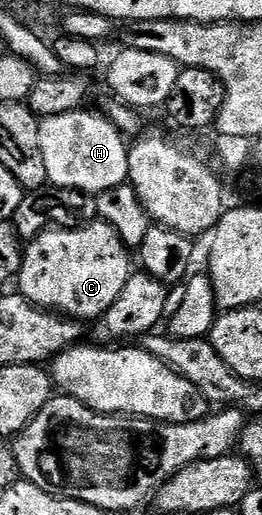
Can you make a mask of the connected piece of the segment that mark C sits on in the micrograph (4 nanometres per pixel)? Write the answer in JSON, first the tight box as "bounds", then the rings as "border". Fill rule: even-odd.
{"bounds":[18,220,134,320],"border":[[[97,220],[88,226],[43,230],[24,246],[24,259],[18,275],[19,293],[35,306],[43,306],[45,310],[59,312],[64,316],[75,316],[80,320],[103,319],[110,304],[114,304],[114,300],[122,296],[122,288],[126,288],[126,280],[134,273],[134,258],[133,255],[131,258],[128,254],[131,254],[129,246],[108,222]]]}

